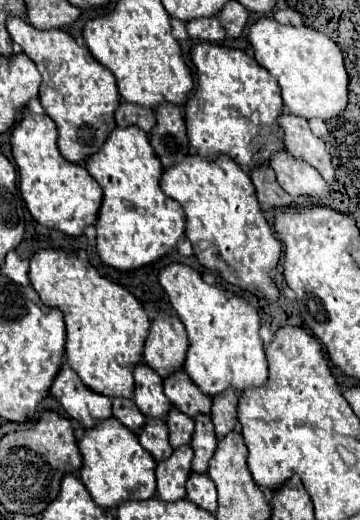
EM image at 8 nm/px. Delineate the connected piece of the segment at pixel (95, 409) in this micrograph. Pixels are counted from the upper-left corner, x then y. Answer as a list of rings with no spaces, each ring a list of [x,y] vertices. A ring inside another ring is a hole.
[[[63,365],[59,375],[55,377],[55,383],[51,387],[51,393],[59,399],[63,409],[79,421],[83,427],[97,427],[101,419],[113,417],[111,413],[111,399],[99,393],[89,391],[79,375],[71,371],[69,365]]]

